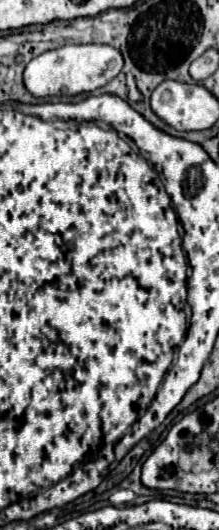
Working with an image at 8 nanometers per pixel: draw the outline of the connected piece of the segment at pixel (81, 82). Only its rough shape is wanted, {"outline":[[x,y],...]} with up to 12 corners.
{"outline":[[69,44],[33,58],[35,98],[77,96],[113,80],[119,50]]}

